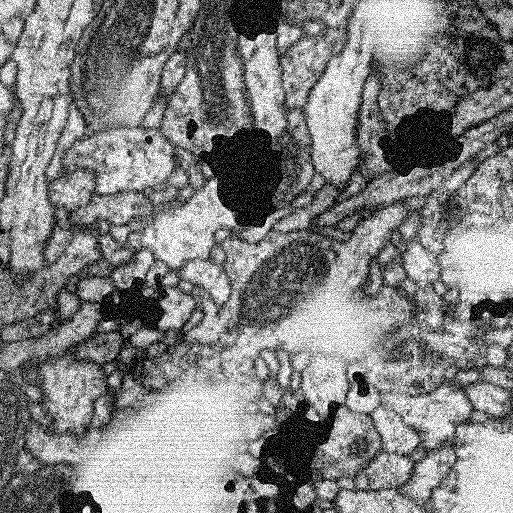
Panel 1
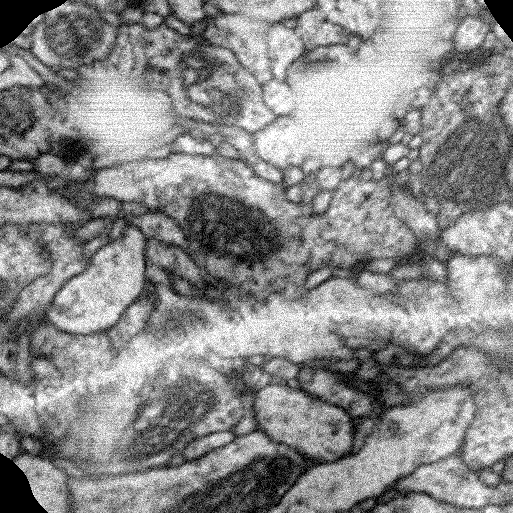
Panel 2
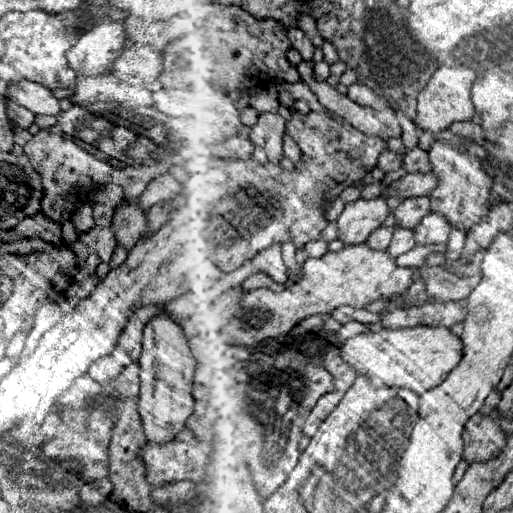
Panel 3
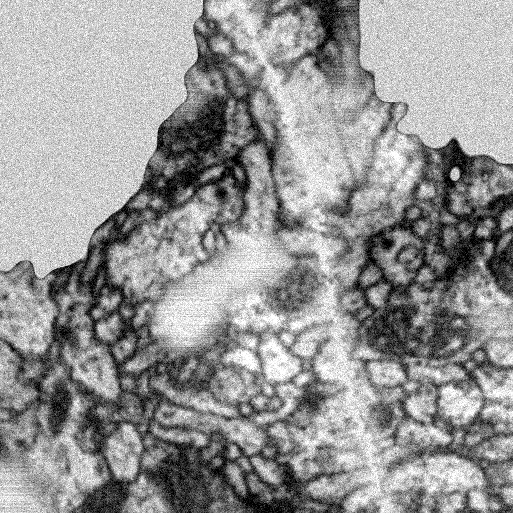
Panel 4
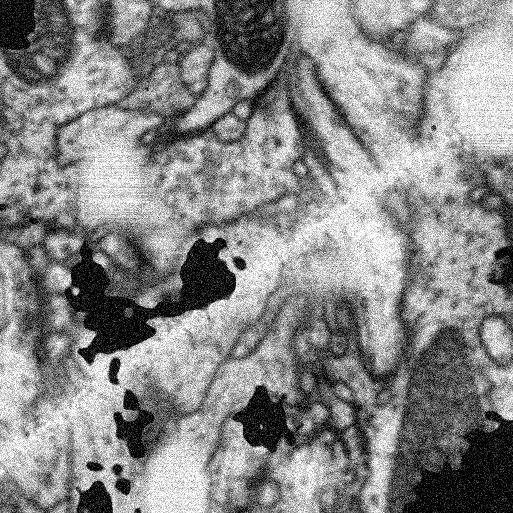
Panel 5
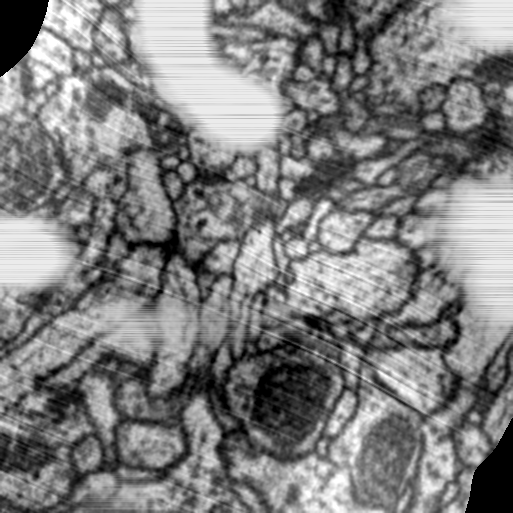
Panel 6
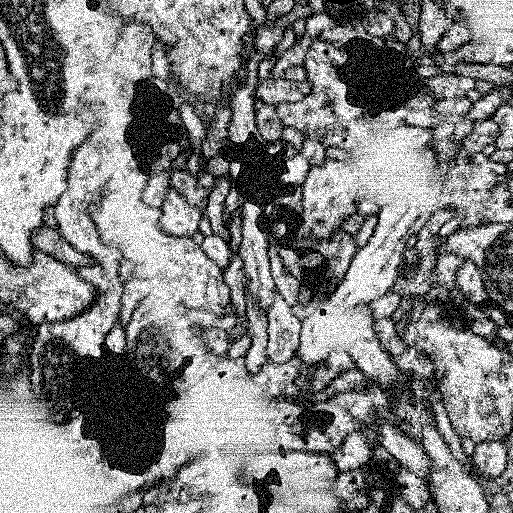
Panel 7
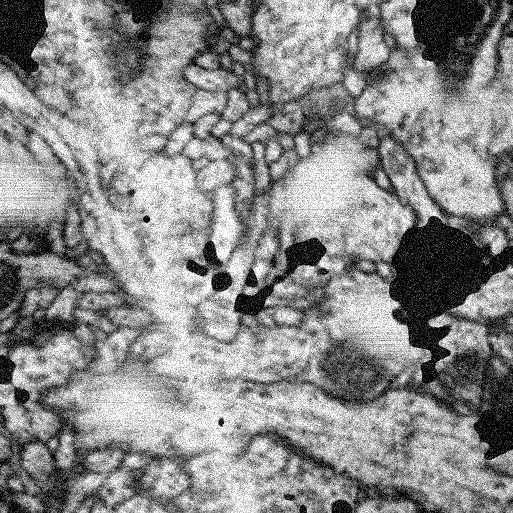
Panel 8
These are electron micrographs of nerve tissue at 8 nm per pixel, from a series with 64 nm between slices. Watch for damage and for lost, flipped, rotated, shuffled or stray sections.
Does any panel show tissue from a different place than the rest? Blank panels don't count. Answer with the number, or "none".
5

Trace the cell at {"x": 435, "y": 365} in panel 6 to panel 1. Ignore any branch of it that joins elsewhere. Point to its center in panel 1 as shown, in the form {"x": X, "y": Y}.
{"x": 126, "y": 159}

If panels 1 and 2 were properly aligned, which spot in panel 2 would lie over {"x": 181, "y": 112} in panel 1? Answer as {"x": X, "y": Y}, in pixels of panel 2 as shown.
{"x": 214, "y": 419}

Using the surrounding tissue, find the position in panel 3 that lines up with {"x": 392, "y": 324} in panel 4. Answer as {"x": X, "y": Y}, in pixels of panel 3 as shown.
{"x": 156, "y": 147}

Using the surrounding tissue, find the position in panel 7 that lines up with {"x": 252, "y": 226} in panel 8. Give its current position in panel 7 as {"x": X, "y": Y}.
{"x": 250, "y": 254}

